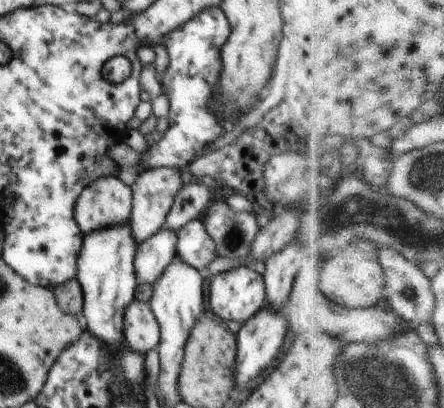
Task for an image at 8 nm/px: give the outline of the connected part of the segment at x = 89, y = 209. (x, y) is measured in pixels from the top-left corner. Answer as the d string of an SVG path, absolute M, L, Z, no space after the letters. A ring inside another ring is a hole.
M102 176L85 186L73 210L82 234L126 224L132 210L132 195L132 188L116 176Z

